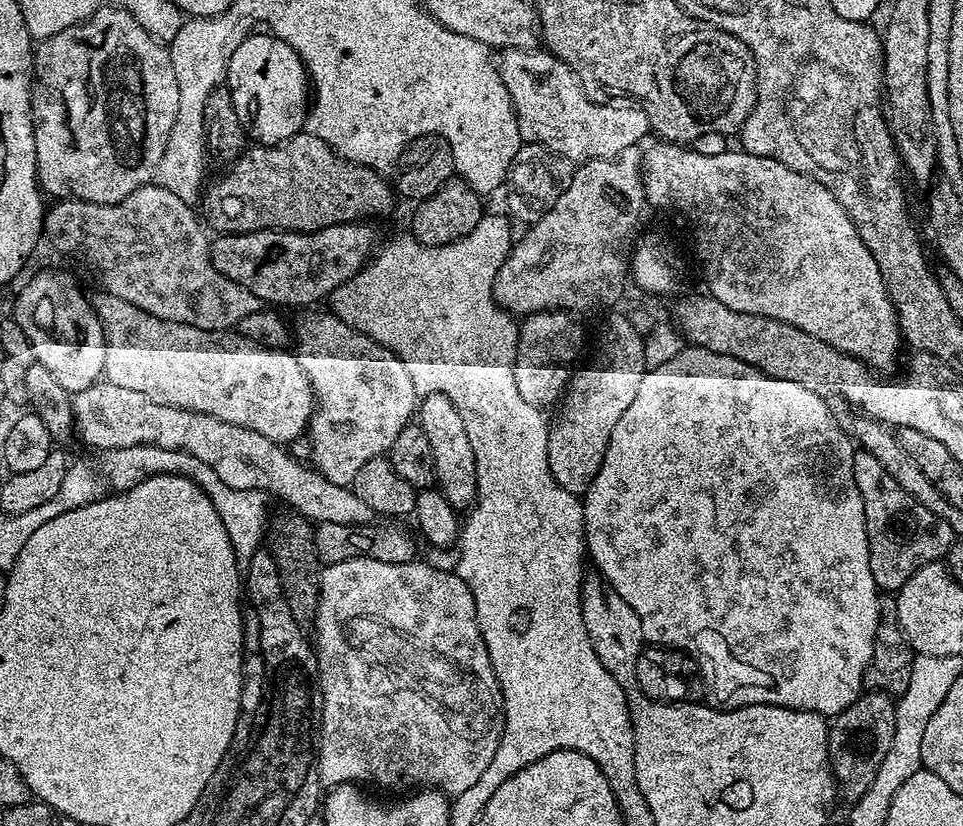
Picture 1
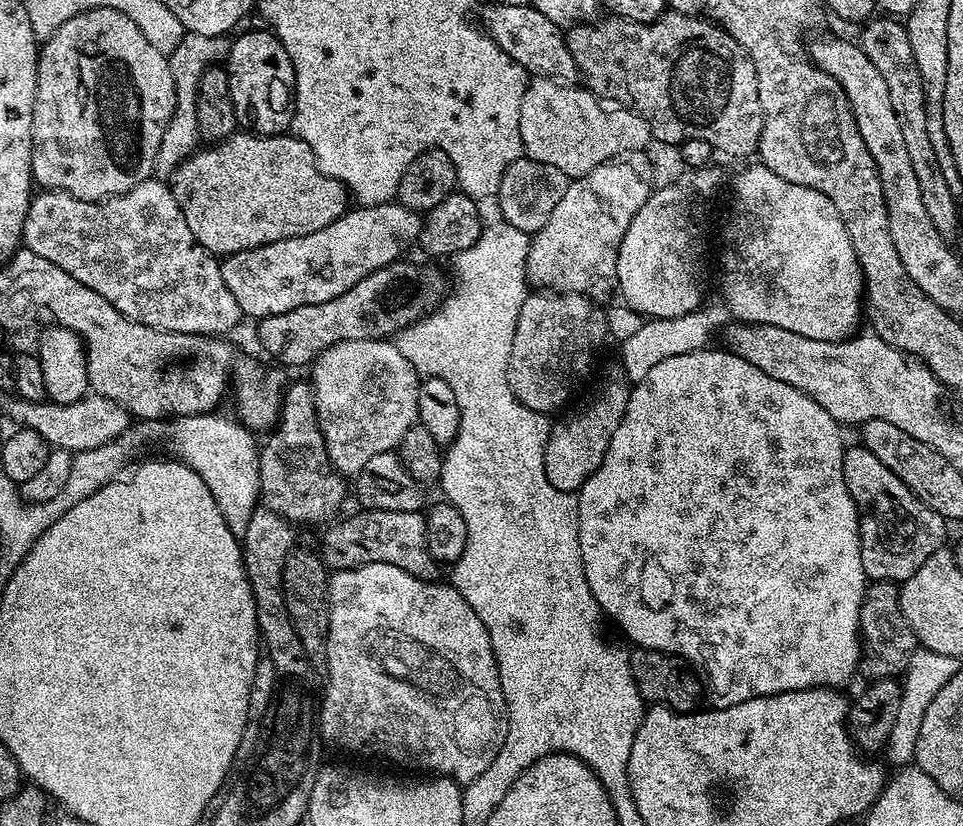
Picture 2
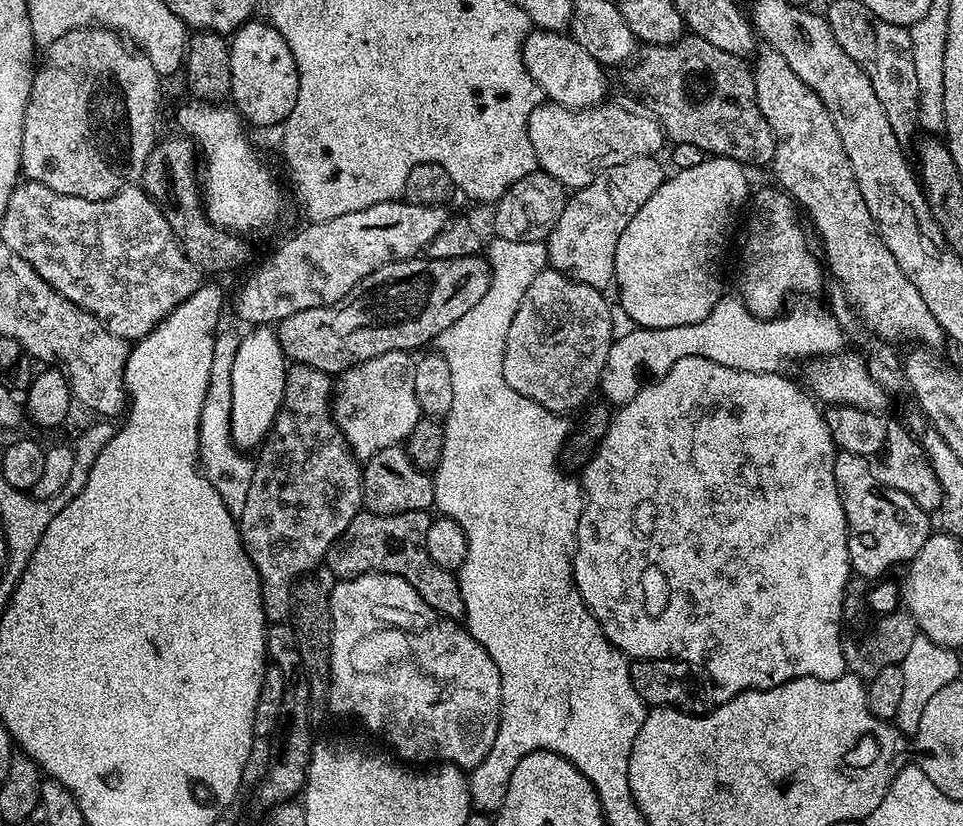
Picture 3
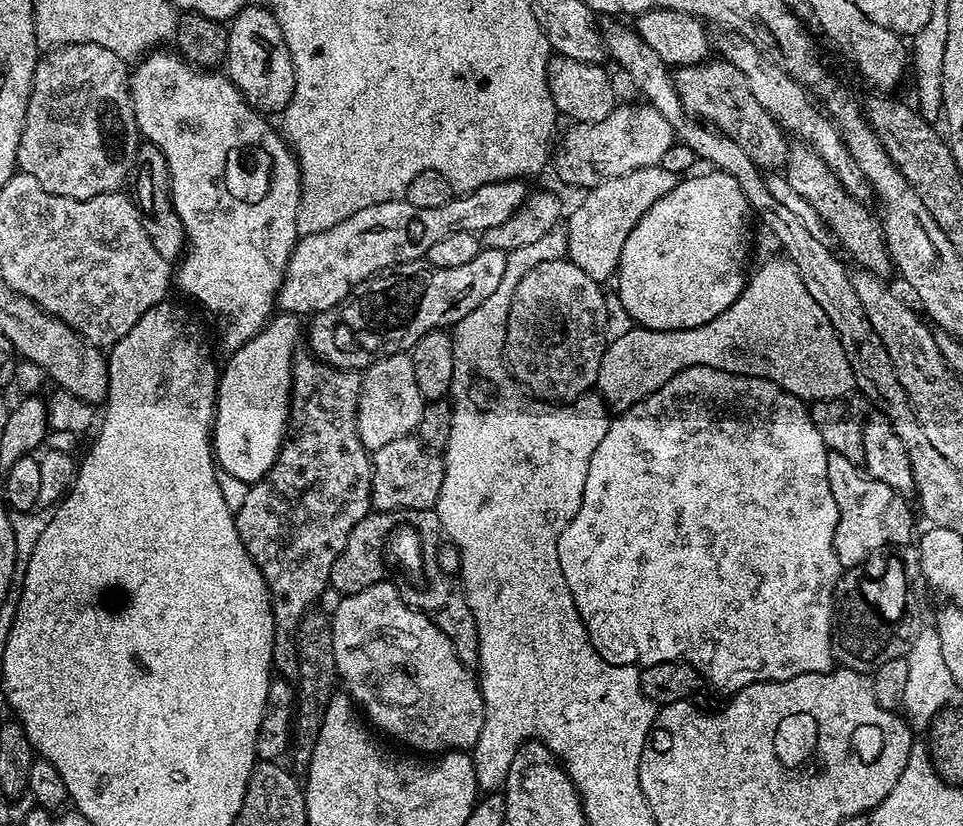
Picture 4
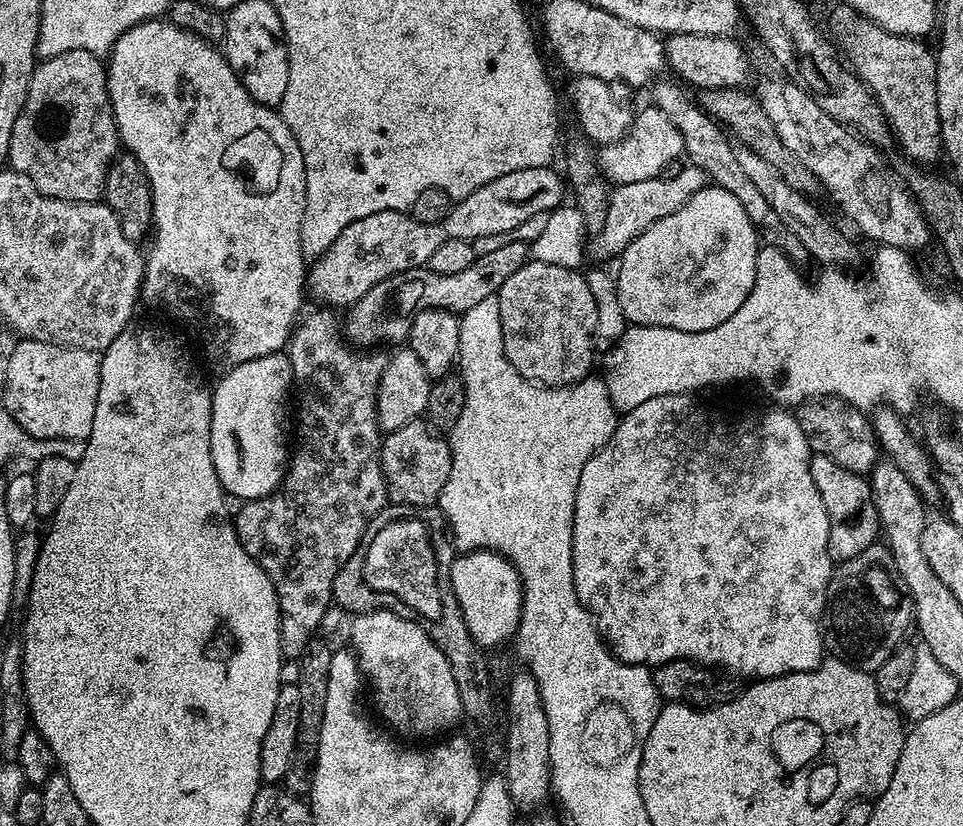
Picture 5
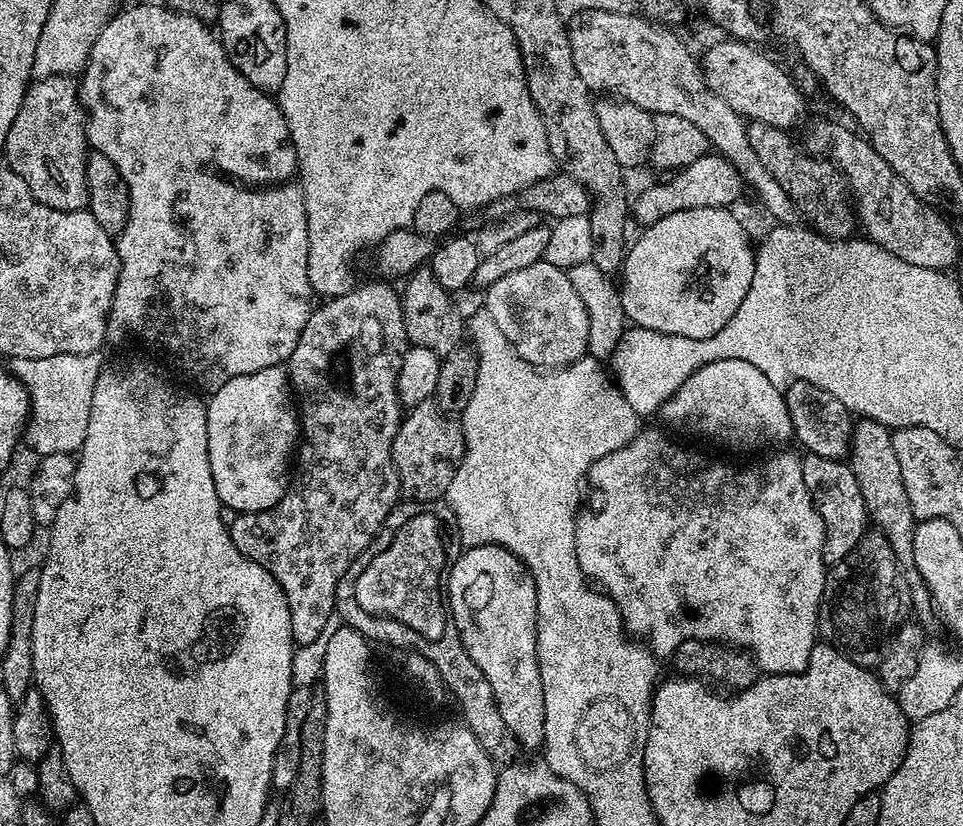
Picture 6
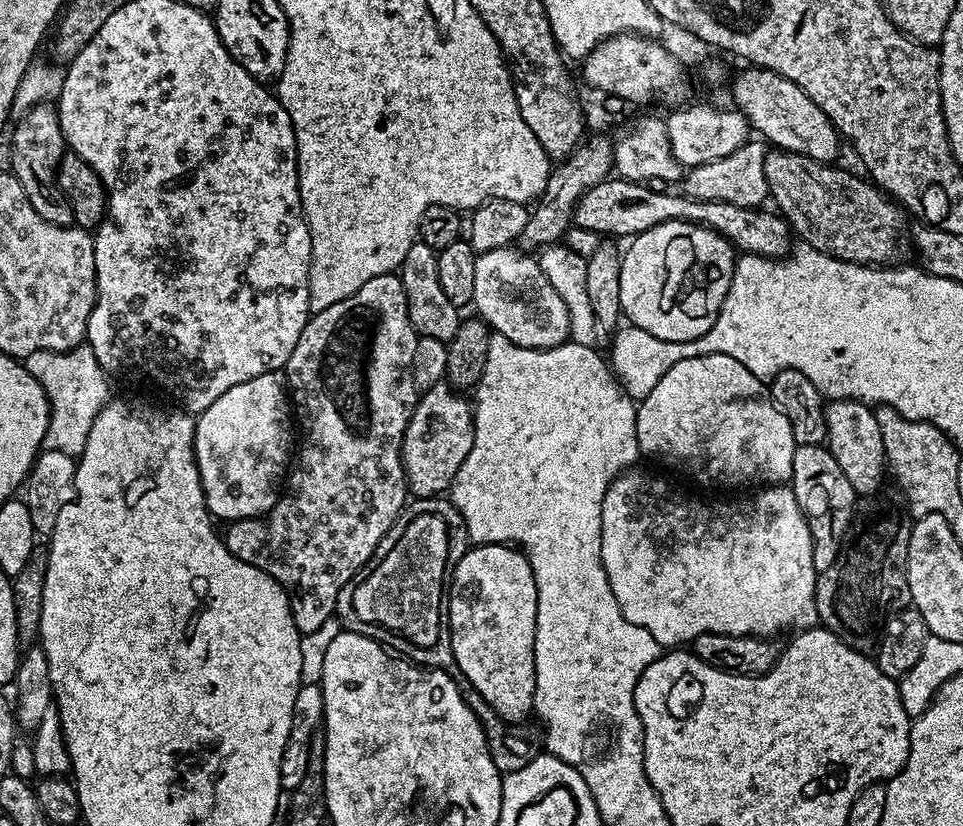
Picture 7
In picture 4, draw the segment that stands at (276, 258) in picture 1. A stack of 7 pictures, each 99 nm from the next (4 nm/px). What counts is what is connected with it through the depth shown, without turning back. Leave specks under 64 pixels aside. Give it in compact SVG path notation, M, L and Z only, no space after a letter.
M523 179L490 182L486 186L478 186L478 190L473 192L457 195L450 202L437 208L419 208L403 198L378 202L374 206L366 206L366 210L358 210L358 214L350 214L350 218L338 222L338 226L322 230L322 234L300 236L286 266L280 293L276 296L279 311L289 312L301 318L311 318L318 312L325 312L338 306L359 284L366 282L371 276L386 272L389 268L397 268L400 264L423 261L428 255L430 246L446 238L446 234L459 232L479 234L486 230L494 230L494 226L502 226L502 222L506 222L506 218L515 214L528 199L530 188L524 184L527 183Z

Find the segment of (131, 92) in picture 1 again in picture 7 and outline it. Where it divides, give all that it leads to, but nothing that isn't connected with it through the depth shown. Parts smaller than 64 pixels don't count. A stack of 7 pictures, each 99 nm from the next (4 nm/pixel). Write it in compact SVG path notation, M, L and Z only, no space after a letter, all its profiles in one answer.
M48 102L37 104L27 116L19 117L15 123L10 165L12 175L18 178L22 190L26 190L30 206L34 206L34 210L38 210L38 214L42 214L46 222L71 225L73 219L68 199L64 197L59 184L56 183L56 170L60 166L60 159L64 157L66 145L55 107Z

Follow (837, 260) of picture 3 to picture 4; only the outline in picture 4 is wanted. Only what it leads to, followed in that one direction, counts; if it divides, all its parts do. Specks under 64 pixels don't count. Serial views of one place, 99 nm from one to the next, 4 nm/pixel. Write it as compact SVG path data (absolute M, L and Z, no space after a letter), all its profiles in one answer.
M796 146L788 153L788 162L782 169L782 175L794 186L794 194L806 198L810 206L822 218L827 226L831 239L837 240L848 251L850 259L856 263L857 269L874 272L877 276L887 277L894 265L888 258L888 248L884 245L884 233L880 231L880 222L875 215L870 216L865 205L855 200L838 182L838 178L828 170L826 162L818 158L818 154L810 147Z

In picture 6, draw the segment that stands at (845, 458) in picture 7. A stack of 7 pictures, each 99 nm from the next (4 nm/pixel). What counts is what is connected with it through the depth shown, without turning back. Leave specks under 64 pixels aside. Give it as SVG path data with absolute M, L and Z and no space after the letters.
M863 418L855 421L850 441L850 467L854 478L858 478L858 486L862 490L862 502L866 502L871 523L890 542L890 548L896 555L896 563L899 564L904 574L906 585L906 600L916 611L915 619L919 623L928 626L933 619L937 619L938 613L932 603L932 595L926 586L926 582L918 574L914 566L914 530L917 526L917 518L910 510L910 498L906 498L906 486L902 486L902 466L898 466L898 454L894 454L894 442L892 441L893 429L876 420Z

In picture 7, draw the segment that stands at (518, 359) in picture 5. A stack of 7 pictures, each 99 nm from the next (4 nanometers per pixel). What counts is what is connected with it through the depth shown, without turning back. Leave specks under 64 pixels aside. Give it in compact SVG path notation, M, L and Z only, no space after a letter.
M515 247L499 248L477 255L474 262L474 294L472 304L475 312L486 321L489 329L509 338L516 346L525 346L527 349L552 349L560 344L567 343L569 334L569 311L554 286L550 286L550 278L542 274L540 261L535 255Z

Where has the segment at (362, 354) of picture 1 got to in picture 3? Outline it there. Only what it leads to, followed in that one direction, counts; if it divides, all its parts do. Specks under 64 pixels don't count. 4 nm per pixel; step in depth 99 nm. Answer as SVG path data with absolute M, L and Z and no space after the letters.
M409 353L378 354L378 358L370 358L366 362L356 364L353 368L339 373L338 379L335 381L332 416L346 438L349 450L361 462L378 454L378 450L403 445L404 441L408 439L410 430L414 430L414 426L419 422L421 415L418 398L414 394L414 360Z

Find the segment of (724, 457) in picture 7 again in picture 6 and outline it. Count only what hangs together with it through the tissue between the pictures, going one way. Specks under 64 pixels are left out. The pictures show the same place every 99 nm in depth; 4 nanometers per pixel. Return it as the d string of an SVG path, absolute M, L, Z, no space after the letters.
M726 358L725 360L715 360L706 366L702 366L698 370L694 370L694 374L690 374L690 378L686 378L686 382L682 382L682 386L678 386L678 390L667 402L664 403L662 416L665 416L672 424L688 424L692 423L700 432L705 432L712 440L717 440L720 444L729 444L732 448L764 448L767 444L776 444L772 446L784 446L787 440L793 439L792 423L790 422L790 414L786 410L786 402L784 401L784 393L781 389L774 386L774 382L770 382L770 378L766 378L766 374L762 374L762 370L758 370L758 366L750 366L750 362L742 362L742 358Z

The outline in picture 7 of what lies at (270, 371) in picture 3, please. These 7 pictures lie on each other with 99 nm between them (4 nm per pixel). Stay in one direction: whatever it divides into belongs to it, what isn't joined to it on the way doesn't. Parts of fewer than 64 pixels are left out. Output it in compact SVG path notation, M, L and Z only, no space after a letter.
M283 371L267 372L266 374L258 374L258 378L250 378L250 382L238 382L238 386L230 386L230 390L226 390L226 394L222 394L222 398L218 398L218 402L213 402L205 412L199 413L195 417L196 433L194 434L194 454L198 462L198 474L202 482L202 490L206 498L206 506L208 512L217 521L231 522L233 520L245 520L251 516L262 516L269 512L275 506L278 497L282 492L282 485L286 480L286 473L289 471L290 465L294 460L294 440L292 444L292 428L294 432L294 416L290 411L290 393L288 390L288 382Z

